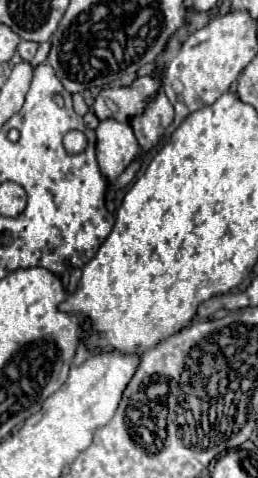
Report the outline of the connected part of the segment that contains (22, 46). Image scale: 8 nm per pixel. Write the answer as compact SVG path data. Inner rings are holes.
M21 40L19 42L19 46L17 46L17 52L19 52L19 56L25 60L25 62L29 62L33 56L35 56L35 52L37 52L37 42L27 42L27 40Z

